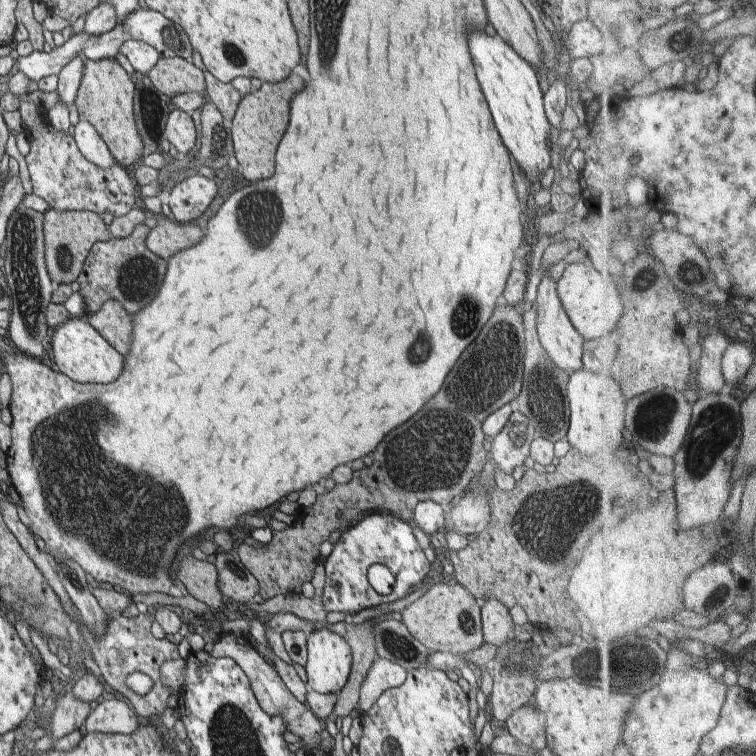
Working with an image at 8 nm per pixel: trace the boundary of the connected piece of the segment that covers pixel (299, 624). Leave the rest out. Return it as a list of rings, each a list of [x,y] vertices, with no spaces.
[[[277,613],[273,618],[265,625],[266,637],[268,639],[271,650],[276,654],[280,660],[283,660],[286,664],[292,665],[293,661],[288,657],[286,650],[283,646],[281,634],[284,632],[312,632],[318,631],[322,627],[319,623],[314,623],[310,620],[306,620],[288,613]]]

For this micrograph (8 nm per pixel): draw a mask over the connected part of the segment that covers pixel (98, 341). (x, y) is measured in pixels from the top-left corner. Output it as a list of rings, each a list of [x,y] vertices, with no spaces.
[[[70,317],[52,329],[50,334],[49,363],[54,363],[61,373],[78,383],[113,382],[121,373],[123,358],[102,336],[81,317]]]

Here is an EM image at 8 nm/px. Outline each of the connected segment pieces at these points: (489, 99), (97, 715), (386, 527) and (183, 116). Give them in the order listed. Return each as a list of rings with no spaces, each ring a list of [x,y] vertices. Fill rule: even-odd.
[[[472,29],[467,34],[468,48],[474,60],[476,76],[483,96],[488,104],[495,128],[498,130],[502,143],[518,162],[525,174],[534,174],[534,178],[546,172],[551,166],[551,146],[549,144],[549,131],[551,125],[547,120],[543,108],[544,90],[540,89],[538,72],[526,60],[522,59],[499,35],[493,30]]]
[[[116,696],[100,702],[86,718],[87,733],[119,733],[130,735],[139,729],[140,716],[132,710],[129,701]]]
[[[370,513],[358,524],[352,526],[349,530],[342,532],[342,536],[334,545],[334,550],[330,552],[330,556],[325,558],[324,567],[326,568],[326,584],[324,584],[324,594],[322,594],[322,604],[325,613],[337,611],[346,613],[349,617],[360,613],[375,606],[384,603],[395,602],[412,588],[413,584],[424,582],[431,572],[431,564],[424,555],[424,550],[420,548],[418,540],[414,537],[412,525],[406,521],[399,520],[397,517],[389,513]],[[372,564],[385,565],[395,577],[392,592],[388,595],[380,595],[367,580],[367,571]],[[332,584],[338,584],[340,588],[334,589]]]
[[[175,109],[166,118],[163,137],[174,146],[179,155],[188,155],[196,144],[196,132],[190,113]]]

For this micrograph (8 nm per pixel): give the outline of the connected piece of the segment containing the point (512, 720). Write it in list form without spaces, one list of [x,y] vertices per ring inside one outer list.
[[[534,704],[518,708],[505,722],[508,734],[518,742],[535,750],[546,747],[545,717],[535,710]]]

